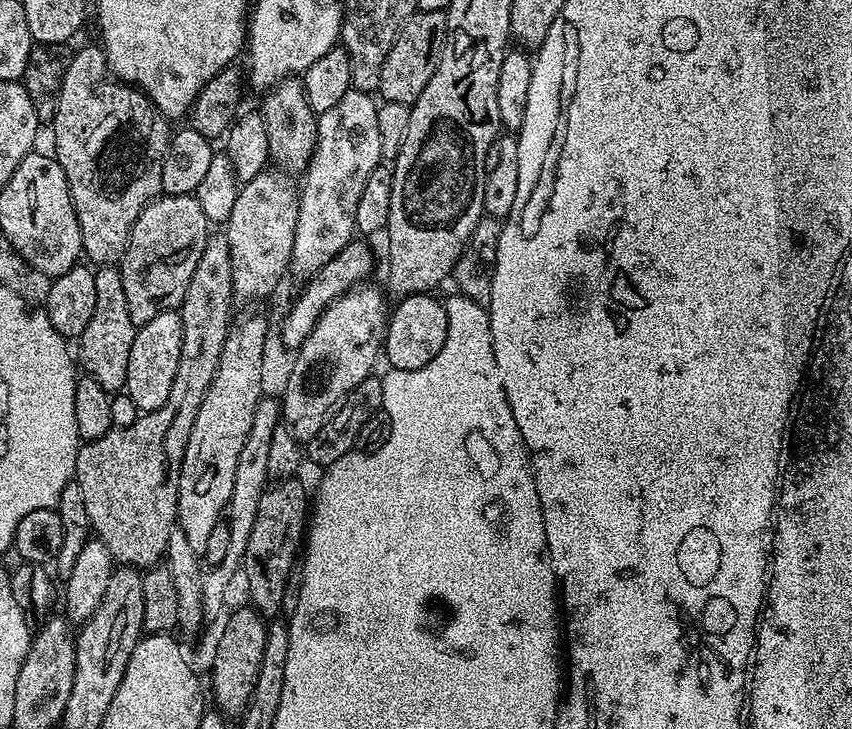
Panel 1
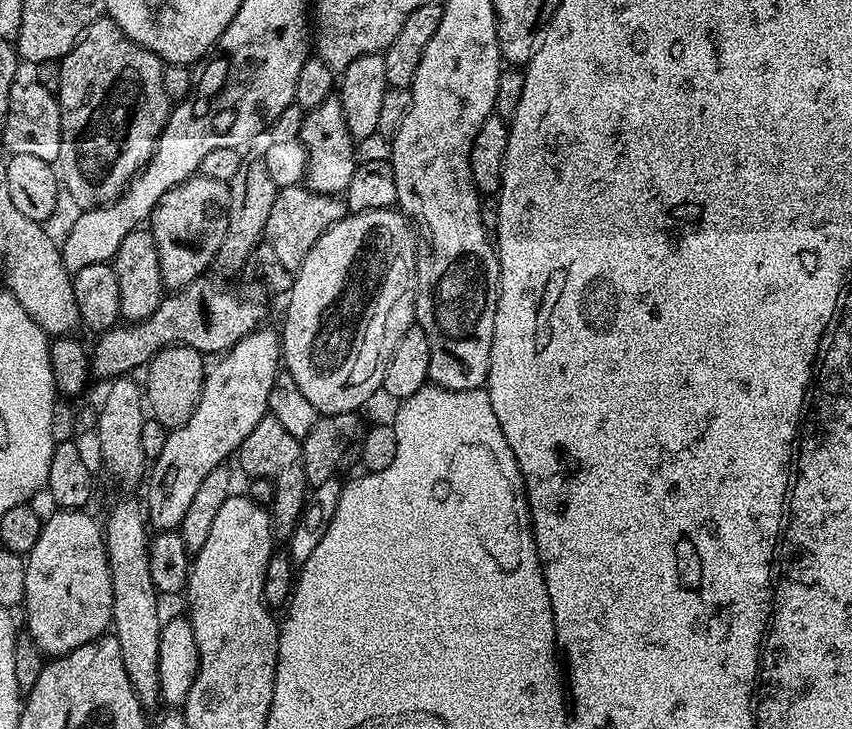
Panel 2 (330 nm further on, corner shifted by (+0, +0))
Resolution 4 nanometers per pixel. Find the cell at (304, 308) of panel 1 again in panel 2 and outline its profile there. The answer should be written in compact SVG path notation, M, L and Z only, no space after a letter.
M261 326L256 329L256 331L251 332L246 338L242 338L238 341L233 348L229 348L227 352L223 353L219 357L220 360L216 365L209 367L207 369L204 385L202 386L202 394L198 398L198 406L194 406L194 414L190 414L190 418L182 427L176 429L171 429L167 436L165 449L162 450L162 454L159 455L159 458L154 462L153 472L151 469L148 483L150 482L150 488L148 490L148 508L146 504L146 512L148 515L149 523L155 525L153 526L157 531L171 531L177 529L180 525L182 518L185 517L187 507L190 506L191 500L194 498L194 493L198 491L198 486L202 486L202 478L206 478L206 474L210 474L210 470L221 467L225 463L224 460L228 455L235 453L242 446L242 442L246 438L246 434L250 434L250 430L254 430L254 426L258 426L258 422L262 422L262 418L266 415L269 415L268 410L268 399L270 398L270 390L274 386L277 376L280 375L282 371L282 336L279 331L276 332L272 328L267 328L267 326Z

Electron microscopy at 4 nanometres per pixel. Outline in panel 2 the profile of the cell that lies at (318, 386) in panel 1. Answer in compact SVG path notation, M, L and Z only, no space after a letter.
M395 207L369 212L353 212L325 230L310 250L310 254L306 254L306 262L302 262L302 266L295 273L291 289L286 296L288 313L284 316L284 328L282 327L282 364L294 378L294 382L298 382L298 390L302 390L303 396L310 401L310 406L314 406L314 410L320 416L356 412L376 391L378 393L381 391L386 366L394 354L394 346L398 346L398 338L402 338L402 334L406 334L406 330L413 327L416 319L417 247L418 240L414 235L414 228L409 217Z

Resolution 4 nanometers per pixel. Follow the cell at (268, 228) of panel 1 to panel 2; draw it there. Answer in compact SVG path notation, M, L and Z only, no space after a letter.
M330 98L322 102L322 106L311 109L305 115L299 142L304 147L306 157L303 179L306 187L311 192L321 192L327 196L347 193L350 178L354 178L354 170L358 163L357 145L346 126L346 114L342 114L339 99Z

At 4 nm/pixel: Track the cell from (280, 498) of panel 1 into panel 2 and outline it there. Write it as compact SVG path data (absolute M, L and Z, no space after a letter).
M269 414L262 418L262 422L258 422L258 426L254 426L254 430L250 430L250 434L246 434L238 450L239 456L240 468L245 472L245 477L254 480L266 478L271 482L272 531L277 541L287 541L302 514L306 493L310 488L302 462L302 441L294 438L294 434L289 434L282 422L278 422L278 418Z

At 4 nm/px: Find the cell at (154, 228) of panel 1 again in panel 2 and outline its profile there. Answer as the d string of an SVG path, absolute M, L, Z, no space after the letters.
M199 174L191 180L176 184L154 206L150 217L150 231L158 246L158 266L162 274L165 289L179 290L187 284L197 283L207 268L213 267L218 250L222 246L222 238L226 238L228 229L228 184L214 182L214 178L206 178Z

